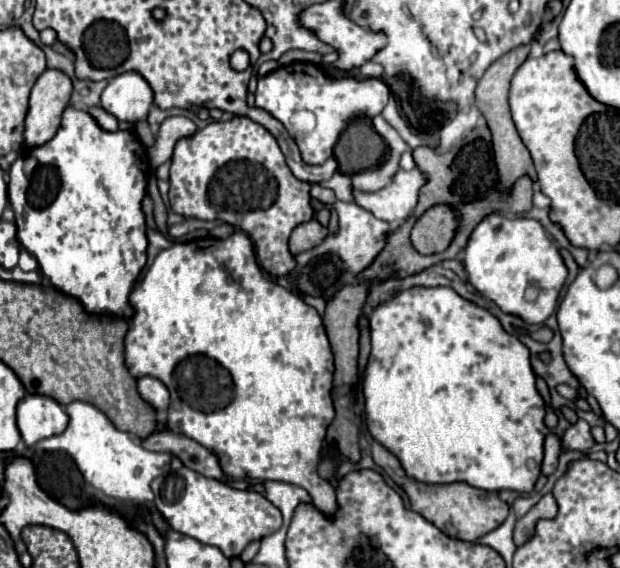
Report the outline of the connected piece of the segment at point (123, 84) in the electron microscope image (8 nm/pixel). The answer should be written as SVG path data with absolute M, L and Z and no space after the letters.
M139 72L113 76L103 94L101 106L119 122L141 122L153 104L153 90Z

